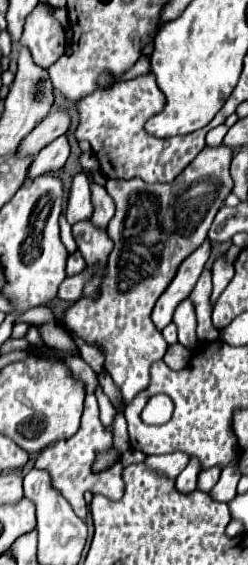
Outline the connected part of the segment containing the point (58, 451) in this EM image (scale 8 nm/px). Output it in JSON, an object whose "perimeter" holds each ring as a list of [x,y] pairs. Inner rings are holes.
{"perimeter":[[[86,395],[84,401],[84,415],[82,415],[82,425],[78,429],[76,435],[72,435],[66,441],[58,441],[50,447],[46,447],[38,459],[36,459],[36,467],[38,469],[48,469],[52,475],[52,483],[54,487],[62,493],[62,497],[72,505],[74,513],[84,519],[86,517],[86,501],[84,501],[84,493],[86,491],[94,491],[94,493],[102,493],[104,497],[110,499],[120,499],[124,493],[124,481],[122,481],[122,465],[114,463],[108,471],[92,471],[92,465],[96,461],[96,457],[100,453],[106,453],[112,449],[112,437],[110,433],[104,431],[104,425],[100,421],[100,411],[98,411],[98,401],[94,395]]]}

